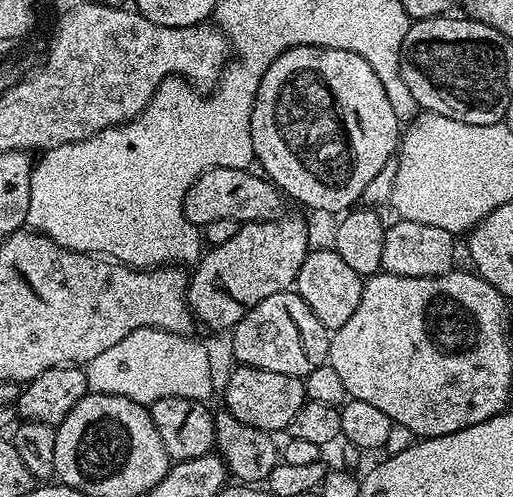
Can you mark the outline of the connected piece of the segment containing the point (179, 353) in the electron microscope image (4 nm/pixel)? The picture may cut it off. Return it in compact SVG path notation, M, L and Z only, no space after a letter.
M136 328L136 332L128 332L124 340L112 344L112 348L107 348L105 352L100 352L100 356L85 363L84 369L89 393L124 396L147 408L156 400L164 400L168 396L206 402L214 390L214 366L210 363L209 352L194 339L194 336L173 334L160 328Z

